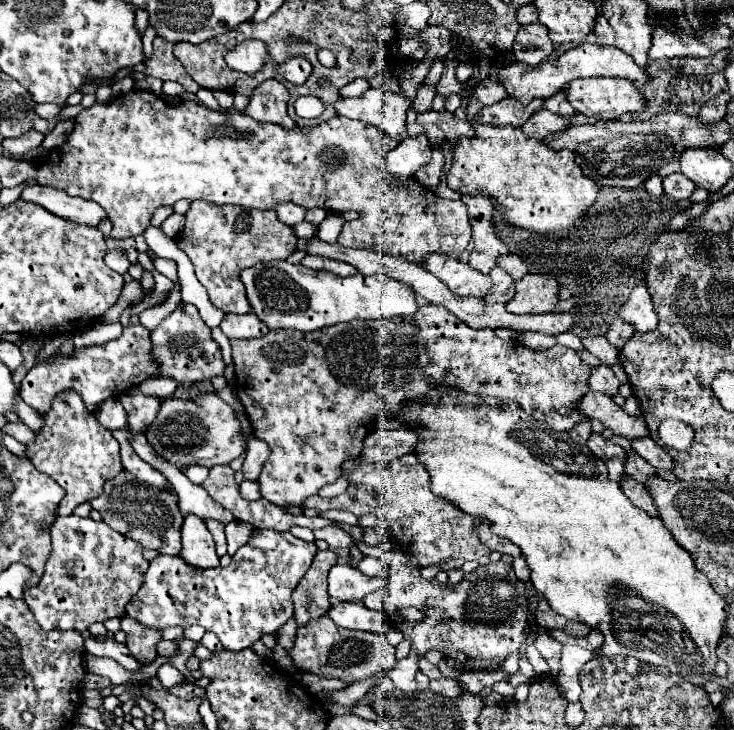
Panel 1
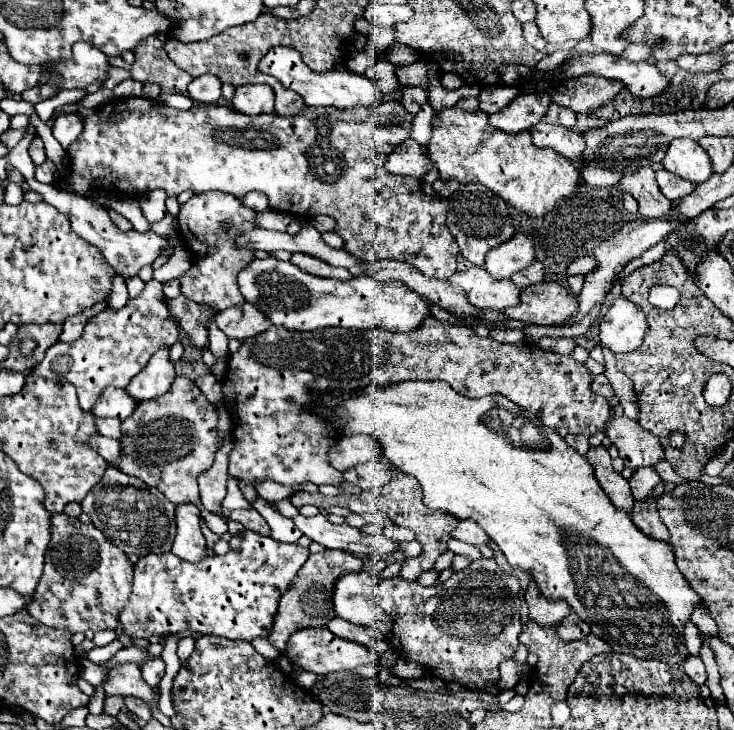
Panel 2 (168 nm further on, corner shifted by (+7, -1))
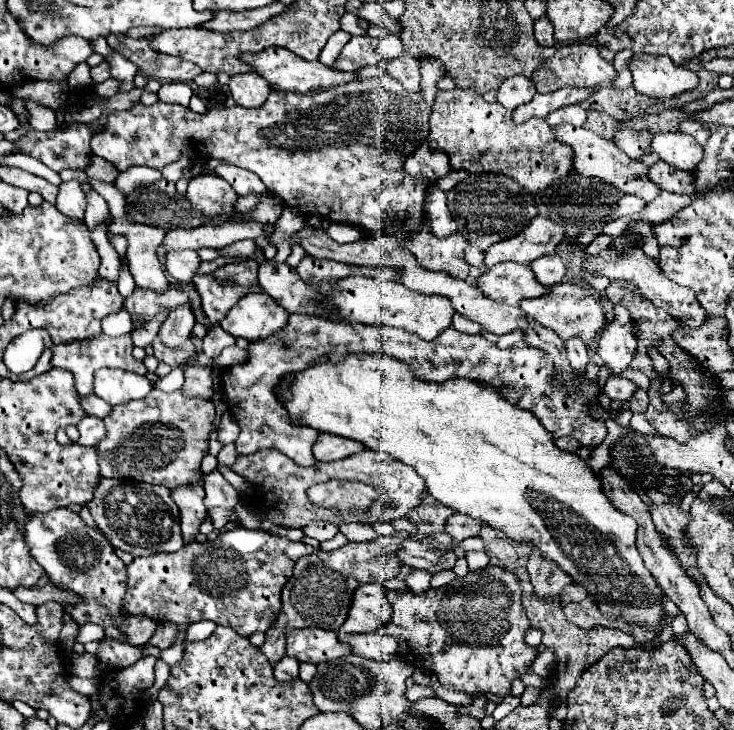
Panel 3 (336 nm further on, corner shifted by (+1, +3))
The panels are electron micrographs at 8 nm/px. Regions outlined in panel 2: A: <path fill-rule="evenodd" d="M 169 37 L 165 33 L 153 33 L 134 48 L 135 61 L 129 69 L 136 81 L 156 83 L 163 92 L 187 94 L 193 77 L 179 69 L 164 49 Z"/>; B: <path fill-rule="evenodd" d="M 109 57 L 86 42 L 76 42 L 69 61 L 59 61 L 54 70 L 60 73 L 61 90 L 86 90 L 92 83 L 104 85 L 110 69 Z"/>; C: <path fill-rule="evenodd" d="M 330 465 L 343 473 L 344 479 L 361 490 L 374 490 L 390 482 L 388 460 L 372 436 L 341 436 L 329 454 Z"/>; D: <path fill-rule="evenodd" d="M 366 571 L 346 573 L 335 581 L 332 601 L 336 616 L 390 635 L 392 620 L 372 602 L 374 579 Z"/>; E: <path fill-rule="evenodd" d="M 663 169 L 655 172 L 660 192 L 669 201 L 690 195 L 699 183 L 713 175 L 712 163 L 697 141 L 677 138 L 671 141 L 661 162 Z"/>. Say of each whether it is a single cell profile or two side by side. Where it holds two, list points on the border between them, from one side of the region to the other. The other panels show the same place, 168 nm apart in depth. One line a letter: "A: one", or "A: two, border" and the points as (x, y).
A: one
B: one
C: two, border (382, 456), (380, 455), (367, 462), (357, 464), (348, 468), (343, 473)
D: one
E: two, border (663, 169), (665, 168), (677, 176), (690, 180), (696, 185)

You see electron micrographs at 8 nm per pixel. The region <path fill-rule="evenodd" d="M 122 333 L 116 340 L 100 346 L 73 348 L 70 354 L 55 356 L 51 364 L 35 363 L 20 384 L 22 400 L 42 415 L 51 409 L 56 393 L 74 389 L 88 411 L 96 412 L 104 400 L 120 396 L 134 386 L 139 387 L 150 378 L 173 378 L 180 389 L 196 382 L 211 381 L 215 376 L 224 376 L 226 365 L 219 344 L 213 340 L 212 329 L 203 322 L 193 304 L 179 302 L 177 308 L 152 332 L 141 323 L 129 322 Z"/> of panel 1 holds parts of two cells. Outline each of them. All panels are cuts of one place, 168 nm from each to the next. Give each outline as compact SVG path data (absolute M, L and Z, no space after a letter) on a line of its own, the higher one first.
M179 302L177 308L152 331L153 353L160 365L160 377L170 377L178 382L178 387L189 387L196 382L224 376L225 361L219 344L213 340L212 329L203 322L197 307Z
M129 322L122 333L116 340L100 346L73 348L70 354L55 356L51 364L35 363L20 384L22 400L42 415L51 409L56 393L74 389L80 394L88 411L96 412L104 400L120 396L134 386L139 387L144 380L160 377L160 365L153 353L150 337L152 332L141 323Z

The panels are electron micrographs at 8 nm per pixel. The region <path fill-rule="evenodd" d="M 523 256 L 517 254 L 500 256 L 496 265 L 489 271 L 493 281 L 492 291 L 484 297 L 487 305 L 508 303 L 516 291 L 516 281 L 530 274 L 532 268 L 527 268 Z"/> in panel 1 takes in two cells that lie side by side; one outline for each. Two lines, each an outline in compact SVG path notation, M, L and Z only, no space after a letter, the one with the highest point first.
M511 252L510 255L498 257L496 265L501 266L505 272L508 272L509 276L513 277L513 280L517 281L532 272L532 268L527 268L523 259L523 256L517 256Z
M495 265L492 270L489 271L491 279L493 281L492 291L484 297L487 305L508 303L516 291L516 280L513 280L512 276L509 276L508 272L505 272L501 266Z

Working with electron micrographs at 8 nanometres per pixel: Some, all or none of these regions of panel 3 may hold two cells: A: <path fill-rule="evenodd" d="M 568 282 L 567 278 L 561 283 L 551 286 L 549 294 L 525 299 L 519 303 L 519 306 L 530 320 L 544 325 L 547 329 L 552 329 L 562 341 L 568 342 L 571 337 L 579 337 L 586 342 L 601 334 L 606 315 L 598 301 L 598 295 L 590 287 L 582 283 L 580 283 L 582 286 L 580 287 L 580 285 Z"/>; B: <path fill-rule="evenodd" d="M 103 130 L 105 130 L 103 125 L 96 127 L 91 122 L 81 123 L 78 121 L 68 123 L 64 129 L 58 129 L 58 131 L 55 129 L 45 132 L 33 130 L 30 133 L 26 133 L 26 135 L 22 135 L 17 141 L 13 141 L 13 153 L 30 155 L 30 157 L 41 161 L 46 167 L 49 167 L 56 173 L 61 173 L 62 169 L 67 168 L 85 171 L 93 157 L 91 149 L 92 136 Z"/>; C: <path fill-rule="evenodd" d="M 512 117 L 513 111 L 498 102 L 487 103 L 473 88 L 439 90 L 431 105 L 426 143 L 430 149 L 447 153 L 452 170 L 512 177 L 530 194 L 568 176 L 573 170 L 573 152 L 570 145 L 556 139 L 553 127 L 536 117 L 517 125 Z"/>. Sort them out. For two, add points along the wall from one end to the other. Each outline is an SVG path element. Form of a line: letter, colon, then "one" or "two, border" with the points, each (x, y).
A: one
B: one
C: one

